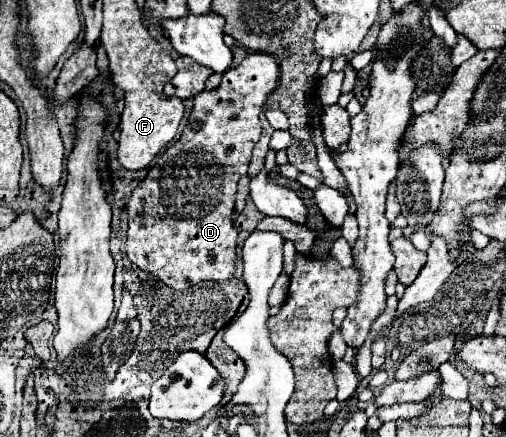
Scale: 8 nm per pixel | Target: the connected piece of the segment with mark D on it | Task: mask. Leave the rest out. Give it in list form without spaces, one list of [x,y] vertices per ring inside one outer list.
[[[250,52],[240,66],[222,74],[222,84],[216,90],[204,90],[194,98],[190,126],[182,138],[166,152],[158,154],[148,168],[148,176],[134,188],[128,202],[128,242],[126,254],[132,264],[144,268],[154,280],[172,290],[186,290],[202,280],[224,282],[234,274],[236,264],[236,230],[232,224],[236,184],[242,174],[248,174],[252,148],[260,138],[260,112],[268,94],[278,84],[278,64],[274,56]]]

